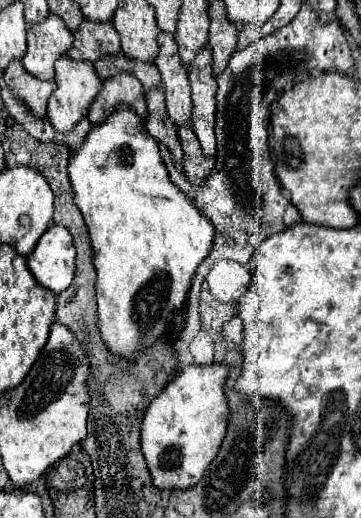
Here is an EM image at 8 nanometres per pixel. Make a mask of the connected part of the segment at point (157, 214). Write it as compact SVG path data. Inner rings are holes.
M119 107L103 123L91 125L83 145L71 155L67 171L75 203L83 213L93 245L101 337L109 351L133 357L135 351L157 341L167 331L173 315L183 307L191 279L211 249L213 225L205 219L195 201L171 183L157 141L147 135L143 119L129 107Z

